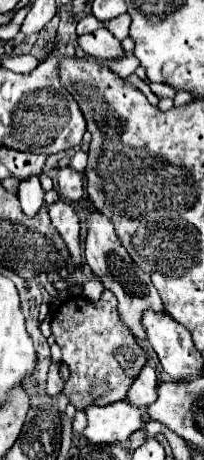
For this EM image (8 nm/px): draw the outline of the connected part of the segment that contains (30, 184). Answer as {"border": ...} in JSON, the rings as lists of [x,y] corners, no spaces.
{"border":[[[32,177],[20,183],[18,199],[20,199],[22,211],[26,211],[28,215],[38,215],[38,209],[44,205],[44,189],[40,187],[38,177]]]}

